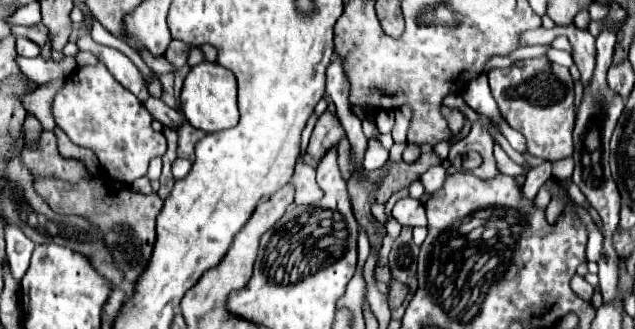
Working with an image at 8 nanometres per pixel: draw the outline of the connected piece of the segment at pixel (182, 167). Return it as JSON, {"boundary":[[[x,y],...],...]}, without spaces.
{"boundary":[[[176,159],[172,163],[172,174],[175,180],[183,179],[188,173],[189,169],[191,169],[191,161],[189,159]]]}

